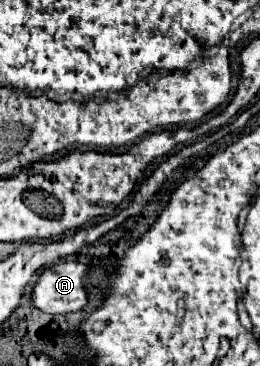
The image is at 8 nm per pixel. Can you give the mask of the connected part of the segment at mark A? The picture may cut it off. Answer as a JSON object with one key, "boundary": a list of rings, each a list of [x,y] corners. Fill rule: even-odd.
{"boundary":[[[59,262],[47,268],[33,286],[33,306],[47,314],[77,312],[87,304],[87,266],[79,262]]]}

